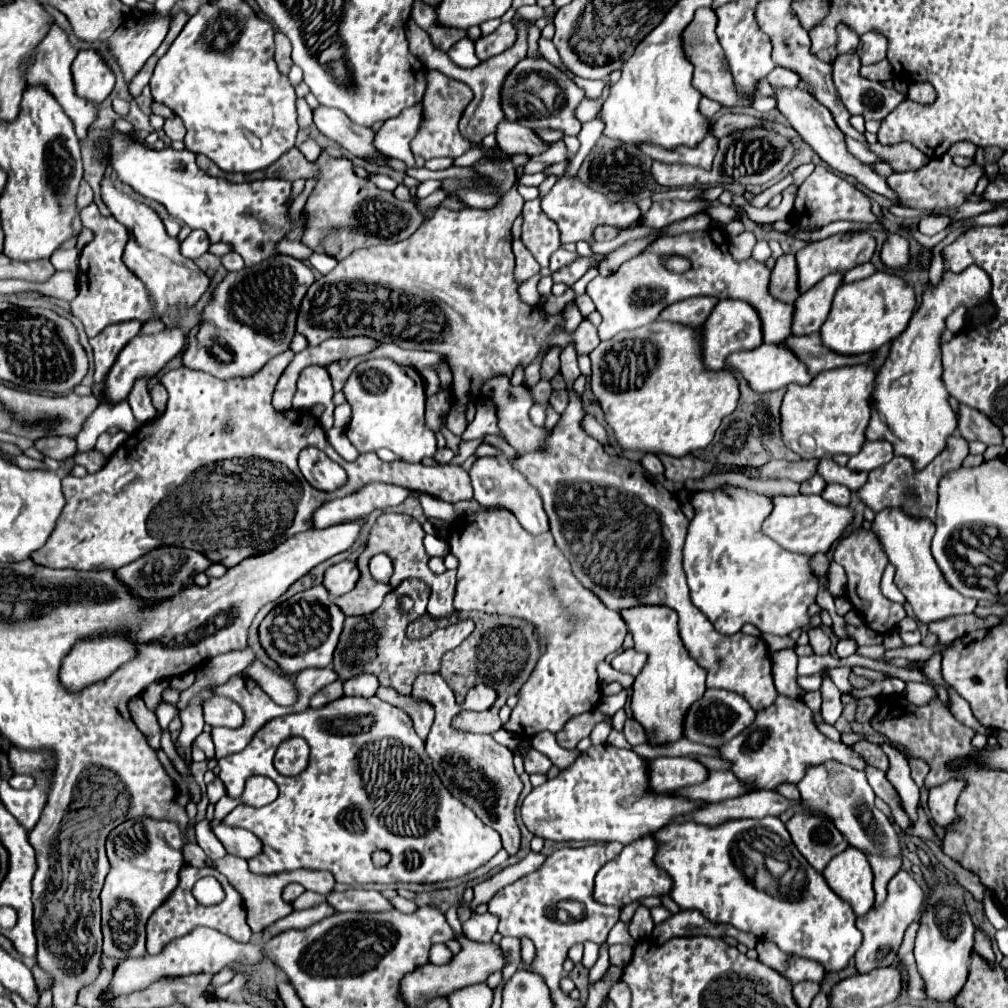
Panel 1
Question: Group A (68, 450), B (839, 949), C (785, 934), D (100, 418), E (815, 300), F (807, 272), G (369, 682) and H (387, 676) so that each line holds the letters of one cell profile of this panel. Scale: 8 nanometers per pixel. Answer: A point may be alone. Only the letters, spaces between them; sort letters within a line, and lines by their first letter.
A
B C
D
E
F
G
H

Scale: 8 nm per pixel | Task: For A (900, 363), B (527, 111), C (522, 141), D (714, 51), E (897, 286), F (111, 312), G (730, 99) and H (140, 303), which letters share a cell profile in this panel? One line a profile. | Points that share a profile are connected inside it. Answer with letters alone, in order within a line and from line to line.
A
B
C
D G
E
F H

